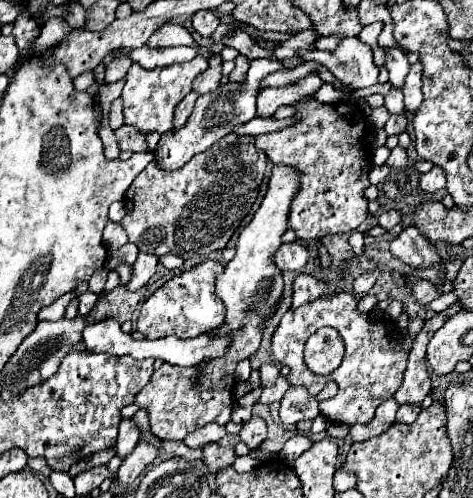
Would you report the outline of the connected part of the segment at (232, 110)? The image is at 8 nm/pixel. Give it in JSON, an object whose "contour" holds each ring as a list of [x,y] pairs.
{"contour":[[[306,29],[306,31],[300,31],[296,33],[294,37],[290,37],[288,41],[284,41],[282,45],[278,45],[278,49],[274,51],[274,59],[254,59],[248,73],[246,73],[246,79],[240,81],[240,83],[224,83],[224,85],[218,85],[214,91],[206,93],[206,95],[200,95],[196,99],[196,105],[194,105],[194,111],[192,115],[188,117],[188,121],[184,123],[184,127],[176,133],[164,133],[160,137],[160,145],[156,147],[156,163],[162,167],[162,169],[168,169],[168,171],[174,171],[174,169],[180,169],[184,163],[188,163],[194,155],[206,151],[208,147],[212,147],[212,143],[220,141],[224,135],[228,135],[236,125],[242,125],[246,121],[250,121],[252,117],[256,117],[256,95],[260,91],[260,81],[264,77],[268,77],[270,73],[276,73],[276,71],[286,71],[286,65],[284,61],[290,57],[300,57],[298,51],[300,49],[314,49],[316,47],[316,41],[320,39],[320,35],[314,31],[314,29]]]}

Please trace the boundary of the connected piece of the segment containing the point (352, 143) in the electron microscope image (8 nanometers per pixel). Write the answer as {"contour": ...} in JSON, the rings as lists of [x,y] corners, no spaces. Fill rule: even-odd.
{"contour":[[[312,95],[302,97],[290,107],[296,109],[296,123],[266,135],[256,135],[256,149],[264,151],[274,165],[290,165],[300,173],[298,193],[292,197],[290,213],[288,213],[288,229],[292,229],[300,239],[322,239],[332,233],[354,231],[368,215],[368,201],[364,191],[370,187],[368,173],[372,169],[372,151],[370,151],[370,127],[360,111],[356,101],[340,101],[340,103],[320,103]]]}

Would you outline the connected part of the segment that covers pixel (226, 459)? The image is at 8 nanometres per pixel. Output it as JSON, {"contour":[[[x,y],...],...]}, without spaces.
{"contour":[[[208,443],[208,445],[202,447],[202,461],[212,475],[230,467],[234,457],[236,457],[236,453],[234,453],[232,447],[220,447],[220,445],[214,445],[214,443]]]}

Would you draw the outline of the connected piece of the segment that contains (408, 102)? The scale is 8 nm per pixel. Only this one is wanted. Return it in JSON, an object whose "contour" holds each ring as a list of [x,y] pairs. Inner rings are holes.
{"contour":[[[414,63],[404,81],[404,105],[408,113],[416,113],[422,103],[422,65]]]}

